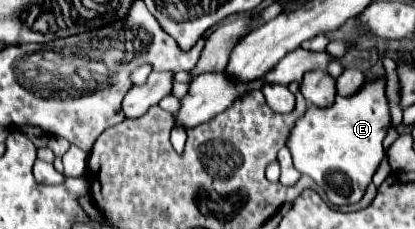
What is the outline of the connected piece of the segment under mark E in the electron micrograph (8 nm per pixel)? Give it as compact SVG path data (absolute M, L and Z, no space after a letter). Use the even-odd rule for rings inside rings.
M384 80L366 82L360 92L350 98L338 96L328 108L308 106L286 140L296 170L310 176L336 206L356 204L386 156L382 140L390 126L390 108L384 88ZM334 172L342 172L344 176L332 176Z

